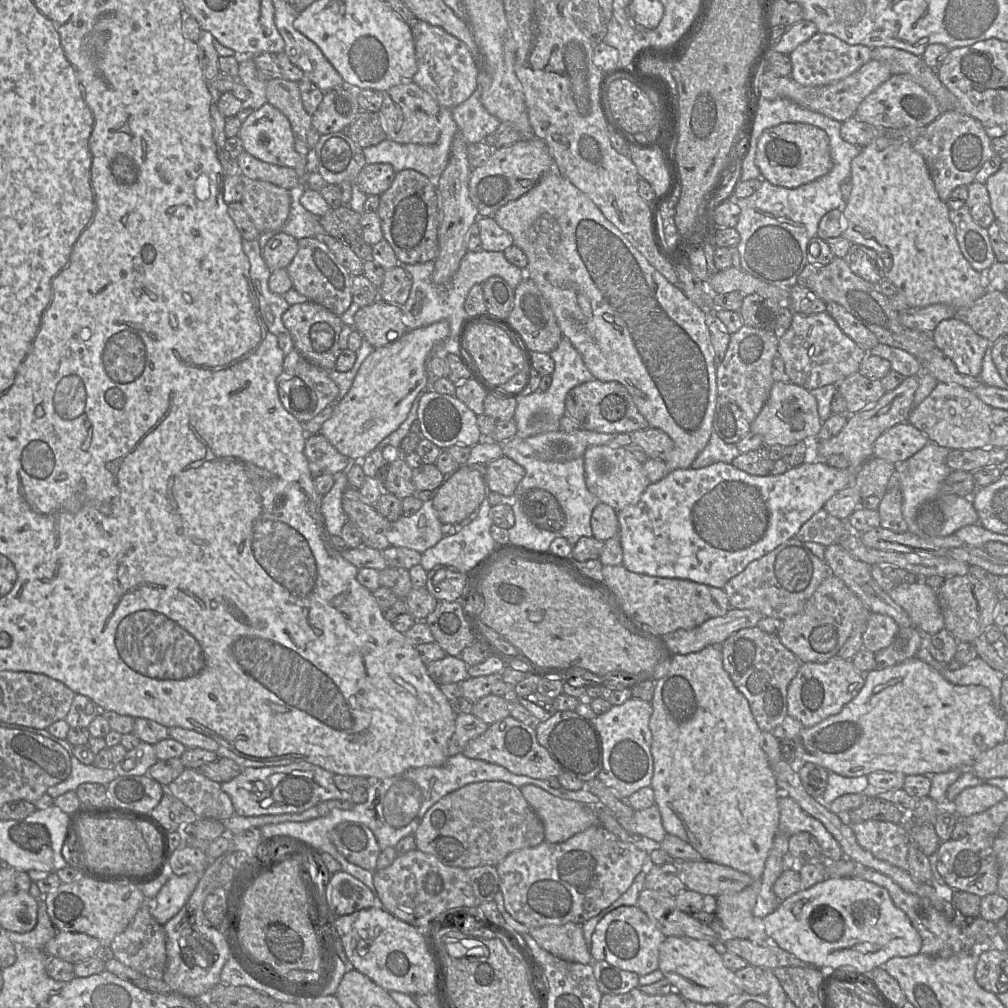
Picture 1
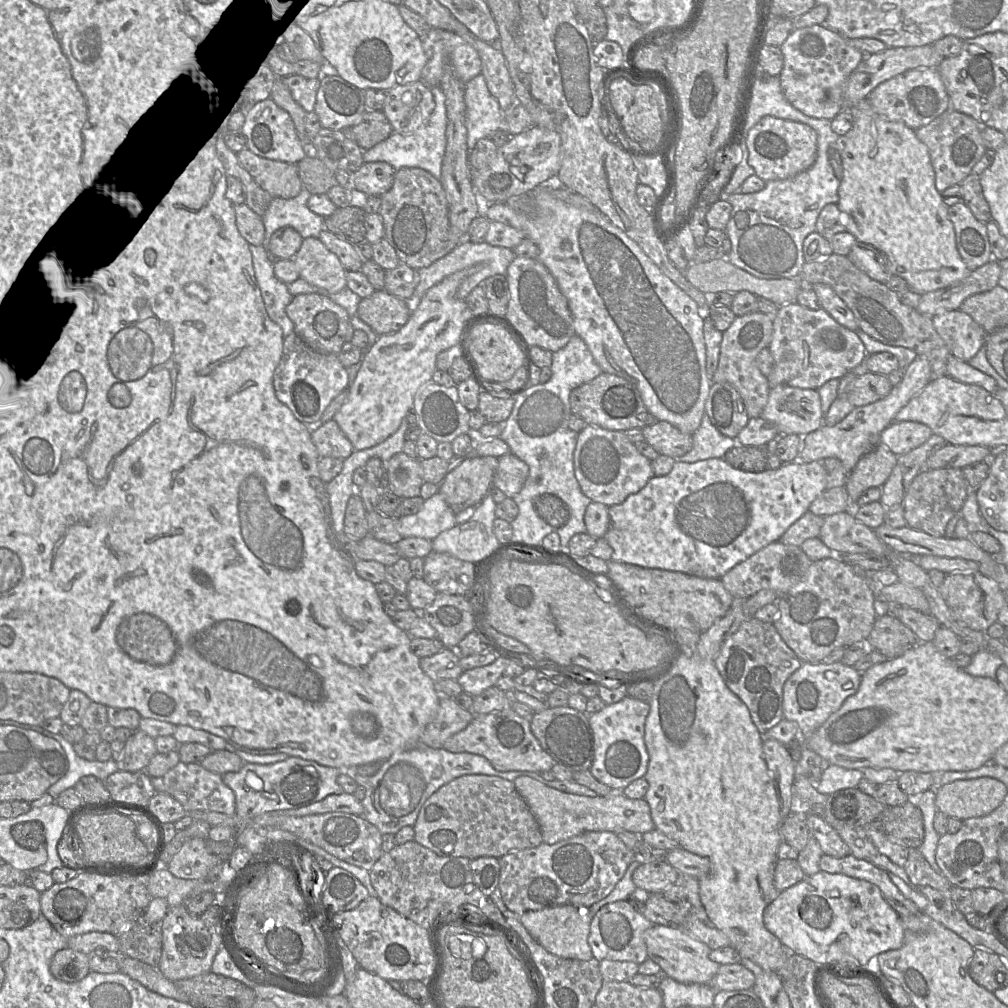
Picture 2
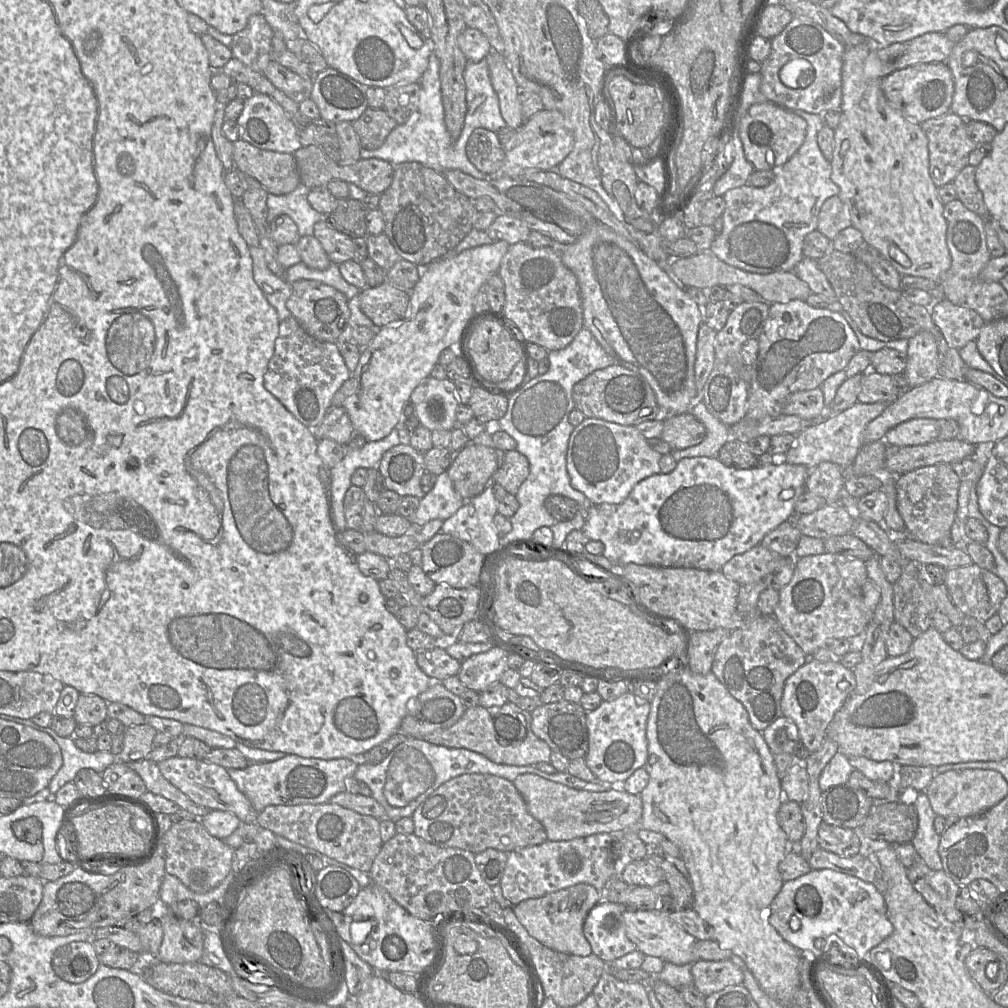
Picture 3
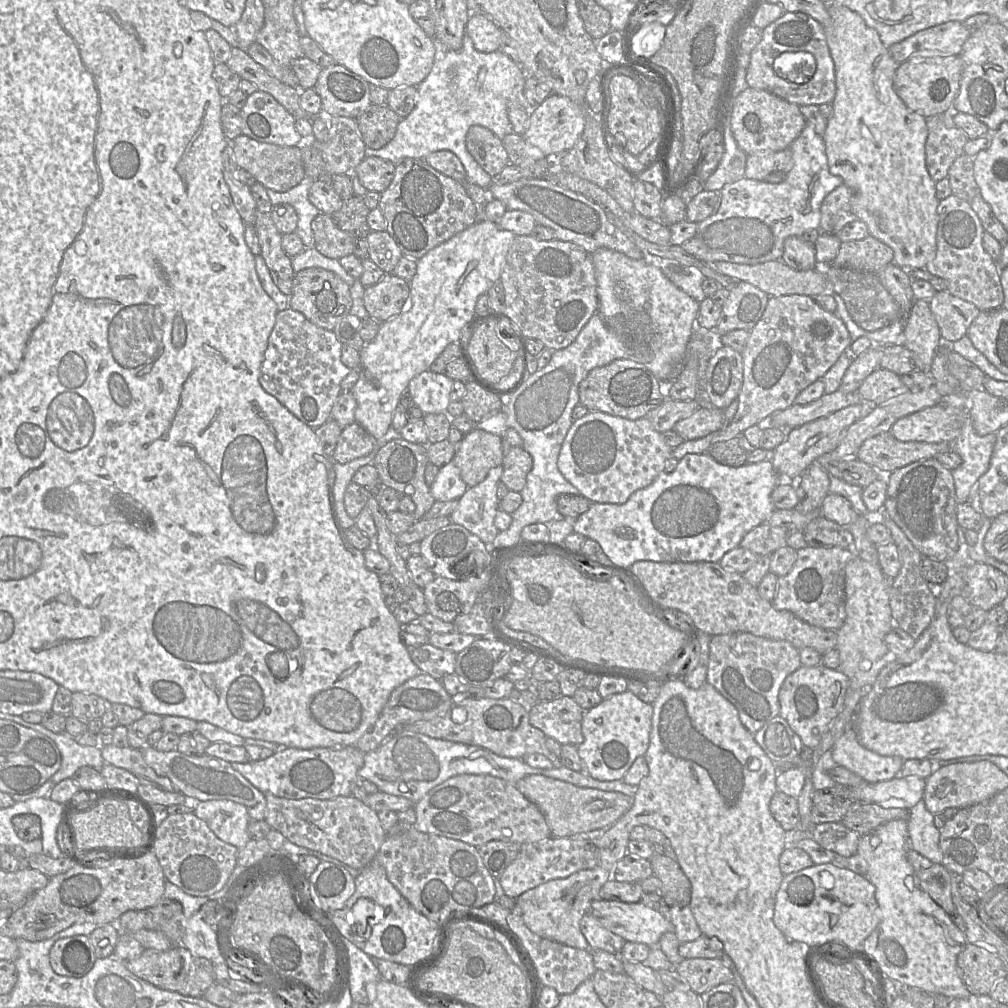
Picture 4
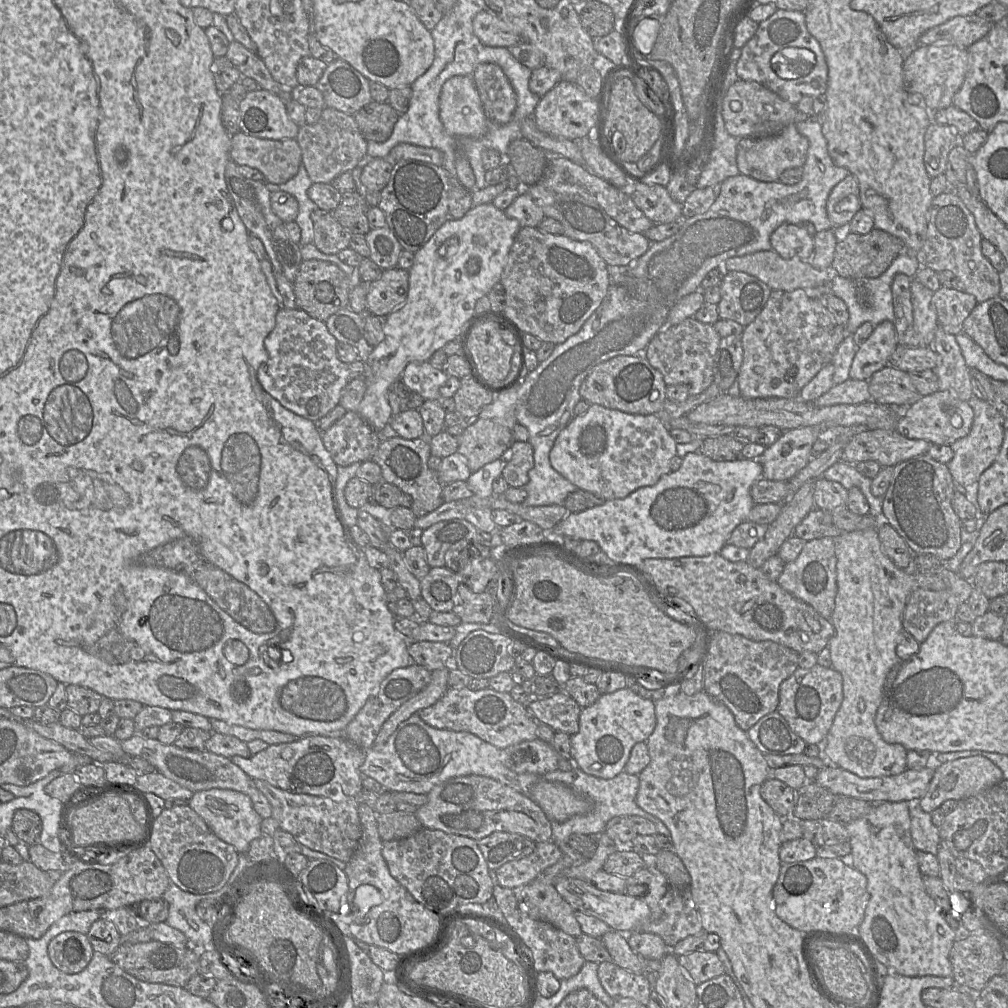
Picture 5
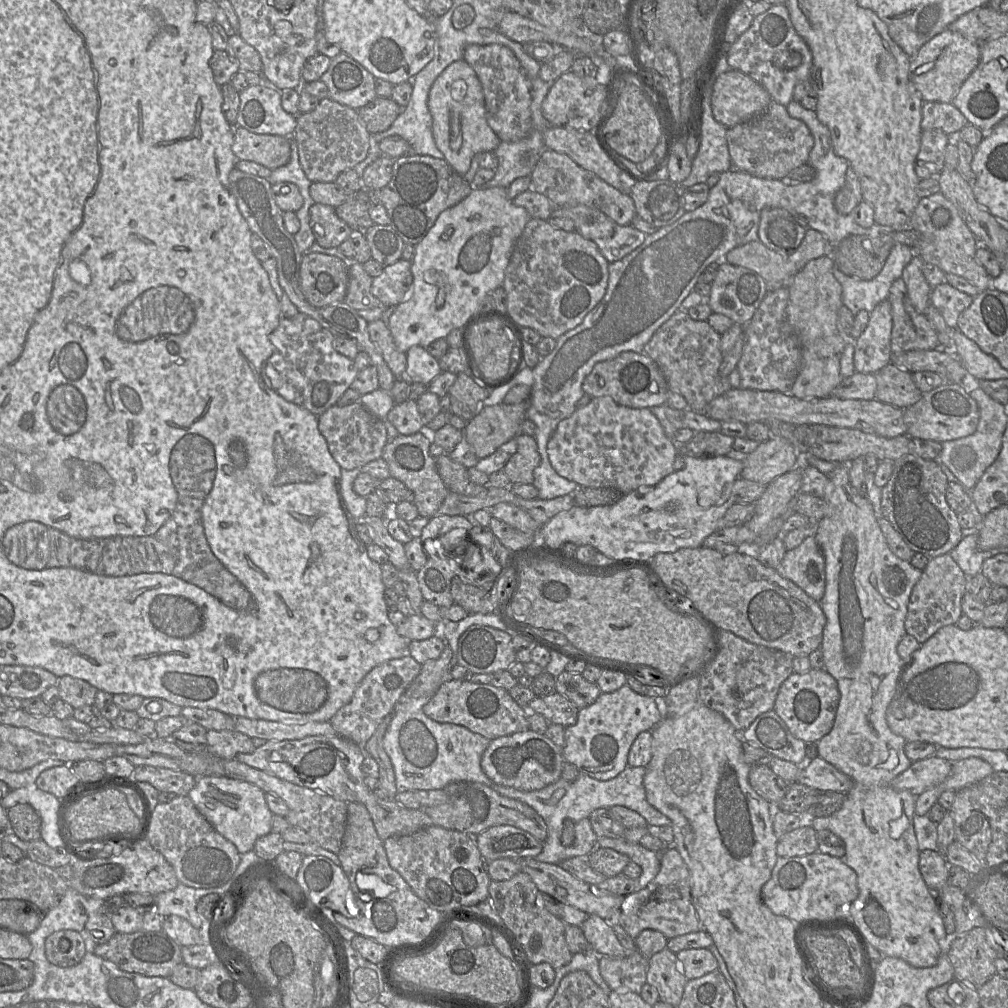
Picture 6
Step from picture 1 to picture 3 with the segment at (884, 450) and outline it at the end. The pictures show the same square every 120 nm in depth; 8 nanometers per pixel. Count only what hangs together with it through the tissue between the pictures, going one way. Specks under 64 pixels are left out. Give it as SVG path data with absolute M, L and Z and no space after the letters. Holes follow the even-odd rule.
M915 418L898 424L884 437L888 445L917 446L928 444L938 438L939 422L930 418Z

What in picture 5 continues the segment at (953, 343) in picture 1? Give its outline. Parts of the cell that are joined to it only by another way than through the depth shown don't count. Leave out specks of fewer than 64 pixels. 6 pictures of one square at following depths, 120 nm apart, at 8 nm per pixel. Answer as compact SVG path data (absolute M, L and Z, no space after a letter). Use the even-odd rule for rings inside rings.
M943 286L934 291L931 298L939 327L952 335L962 332L963 321L977 303L968 293Z

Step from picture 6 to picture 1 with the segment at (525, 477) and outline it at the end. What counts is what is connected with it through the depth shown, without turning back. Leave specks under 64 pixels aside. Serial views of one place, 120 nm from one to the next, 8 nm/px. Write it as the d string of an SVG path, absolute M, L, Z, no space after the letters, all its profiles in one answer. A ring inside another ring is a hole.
M505 455L484 466L484 479L488 489L505 498L513 496L518 484L525 476L525 469Z

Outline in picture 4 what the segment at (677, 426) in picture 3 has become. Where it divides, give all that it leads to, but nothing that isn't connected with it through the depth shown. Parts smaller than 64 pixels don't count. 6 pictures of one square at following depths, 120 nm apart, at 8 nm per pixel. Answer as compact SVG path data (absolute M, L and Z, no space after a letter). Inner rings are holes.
M699 407L689 417L678 421L673 430L685 441L702 438L711 432L722 429L724 410L716 407Z

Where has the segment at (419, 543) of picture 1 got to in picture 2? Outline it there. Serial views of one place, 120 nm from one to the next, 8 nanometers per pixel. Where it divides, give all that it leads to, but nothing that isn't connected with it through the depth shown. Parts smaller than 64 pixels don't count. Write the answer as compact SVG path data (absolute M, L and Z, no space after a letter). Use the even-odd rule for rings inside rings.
M439 492L423 501L418 512L393 519L402 538L419 537L432 541L456 524L456 514Z

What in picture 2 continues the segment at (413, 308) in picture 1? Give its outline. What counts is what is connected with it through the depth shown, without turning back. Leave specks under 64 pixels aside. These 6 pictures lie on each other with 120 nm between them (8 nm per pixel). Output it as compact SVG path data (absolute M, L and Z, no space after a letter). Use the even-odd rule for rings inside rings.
M464 239L444 257L436 260L428 267L418 269L420 280L418 285L416 286L412 298L408 300L408 302L410 302L412 305L418 305L426 291L432 286L441 282L447 276L469 267L478 266L479 269L475 273L467 277L465 280L463 280L458 288L458 298L465 300L470 292L476 286L481 285L481 283L488 277L497 274L506 276L507 269L511 262L515 259L515 257L516 256L513 250L510 248L492 246L487 242L473 243L468 239Z

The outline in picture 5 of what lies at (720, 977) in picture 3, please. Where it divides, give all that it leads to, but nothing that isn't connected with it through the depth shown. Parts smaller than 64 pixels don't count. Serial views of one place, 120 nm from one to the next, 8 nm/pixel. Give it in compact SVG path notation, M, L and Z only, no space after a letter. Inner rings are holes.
M691 952L677 956L677 961L696 986L725 974L715 952Z

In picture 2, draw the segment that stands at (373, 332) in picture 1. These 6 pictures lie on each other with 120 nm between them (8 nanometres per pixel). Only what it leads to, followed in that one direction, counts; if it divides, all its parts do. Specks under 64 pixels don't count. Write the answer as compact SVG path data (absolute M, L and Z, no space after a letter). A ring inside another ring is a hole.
M382 289L360 300L357 315L381 336L400 330L414 309L410 302Z

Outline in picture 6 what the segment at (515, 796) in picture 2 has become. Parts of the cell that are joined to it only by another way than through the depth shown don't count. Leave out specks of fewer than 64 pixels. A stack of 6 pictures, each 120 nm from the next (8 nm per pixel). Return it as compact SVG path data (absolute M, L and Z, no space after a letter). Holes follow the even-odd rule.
M452 782L443 790L447 795L445 803L422 808L435 826L477 836L491 826L511 825L530 833L542 842L548 837L547 824L535 809L519 800L502 796L482 783Z

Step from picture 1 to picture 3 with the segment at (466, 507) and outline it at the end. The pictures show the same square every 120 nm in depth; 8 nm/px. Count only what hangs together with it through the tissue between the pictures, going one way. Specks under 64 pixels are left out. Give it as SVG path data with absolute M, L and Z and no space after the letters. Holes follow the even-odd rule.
M472 441L454 454L447 469L453 487L463 500L471 500L481 494L488 484L494 484L494 474L498 470L498 449L475 444Z

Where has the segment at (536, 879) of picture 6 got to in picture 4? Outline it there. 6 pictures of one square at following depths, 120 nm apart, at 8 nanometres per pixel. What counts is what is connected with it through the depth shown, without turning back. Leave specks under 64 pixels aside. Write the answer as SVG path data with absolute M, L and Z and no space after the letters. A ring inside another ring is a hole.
M596 899L592 901L588 914L625 941L643 943L650 947L658 946L665 933L674 932L671 921L641 902Z

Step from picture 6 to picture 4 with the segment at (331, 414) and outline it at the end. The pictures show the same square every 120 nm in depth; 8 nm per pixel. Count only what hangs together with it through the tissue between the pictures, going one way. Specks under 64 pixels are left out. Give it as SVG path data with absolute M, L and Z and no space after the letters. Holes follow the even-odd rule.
M353 422L342 429L333 453L334 462L345 464L371 453L376 439L359 423Z

